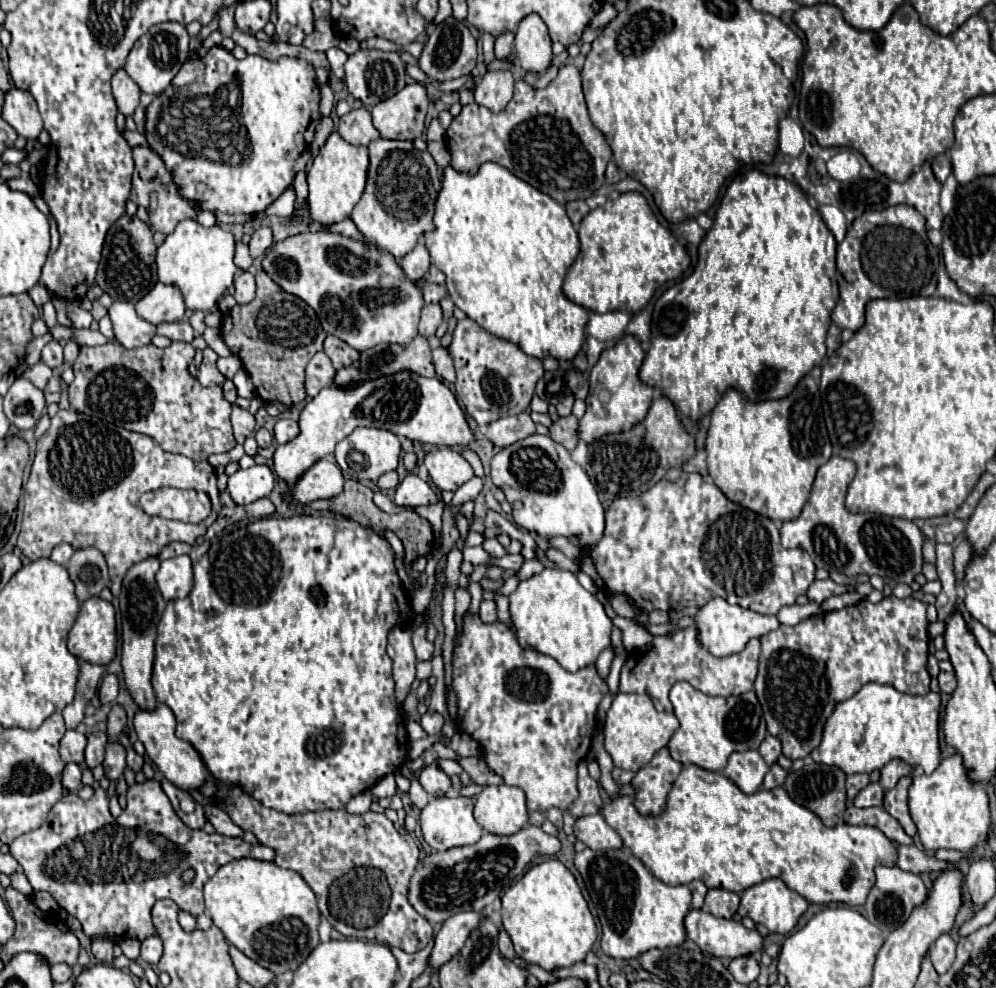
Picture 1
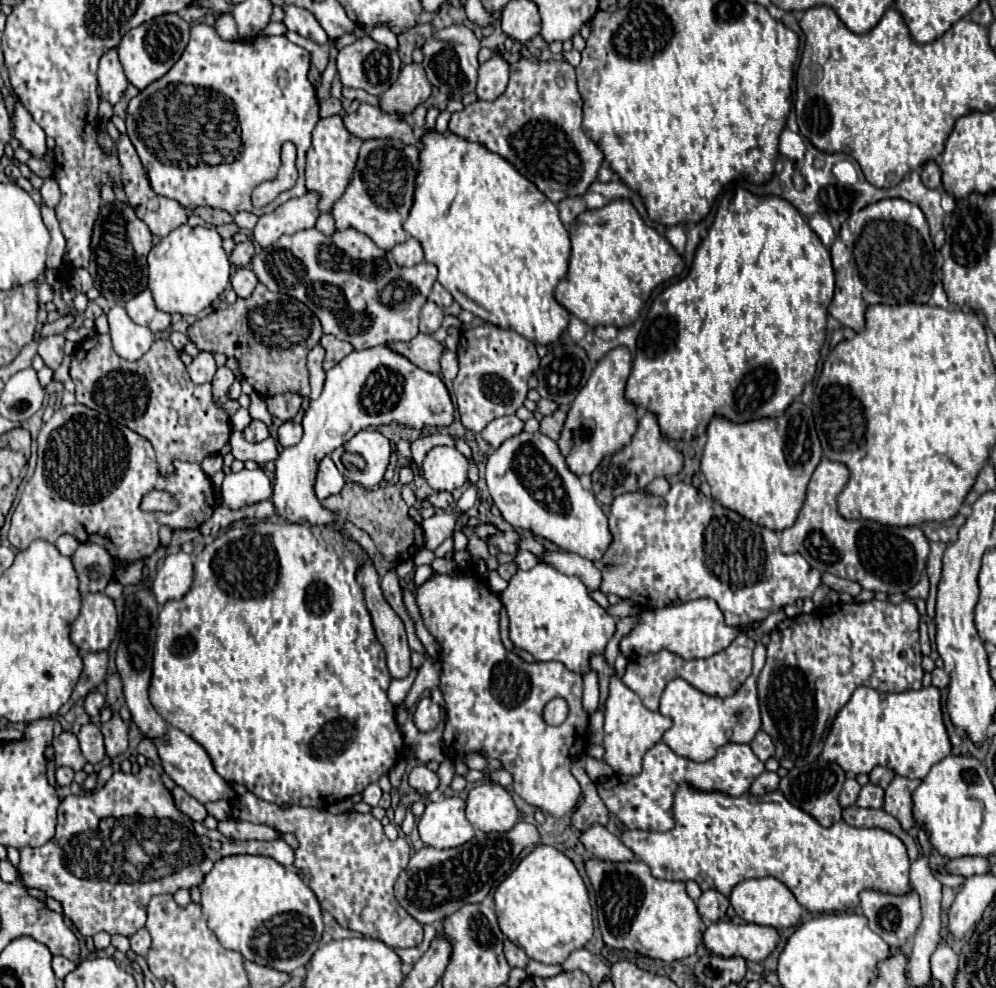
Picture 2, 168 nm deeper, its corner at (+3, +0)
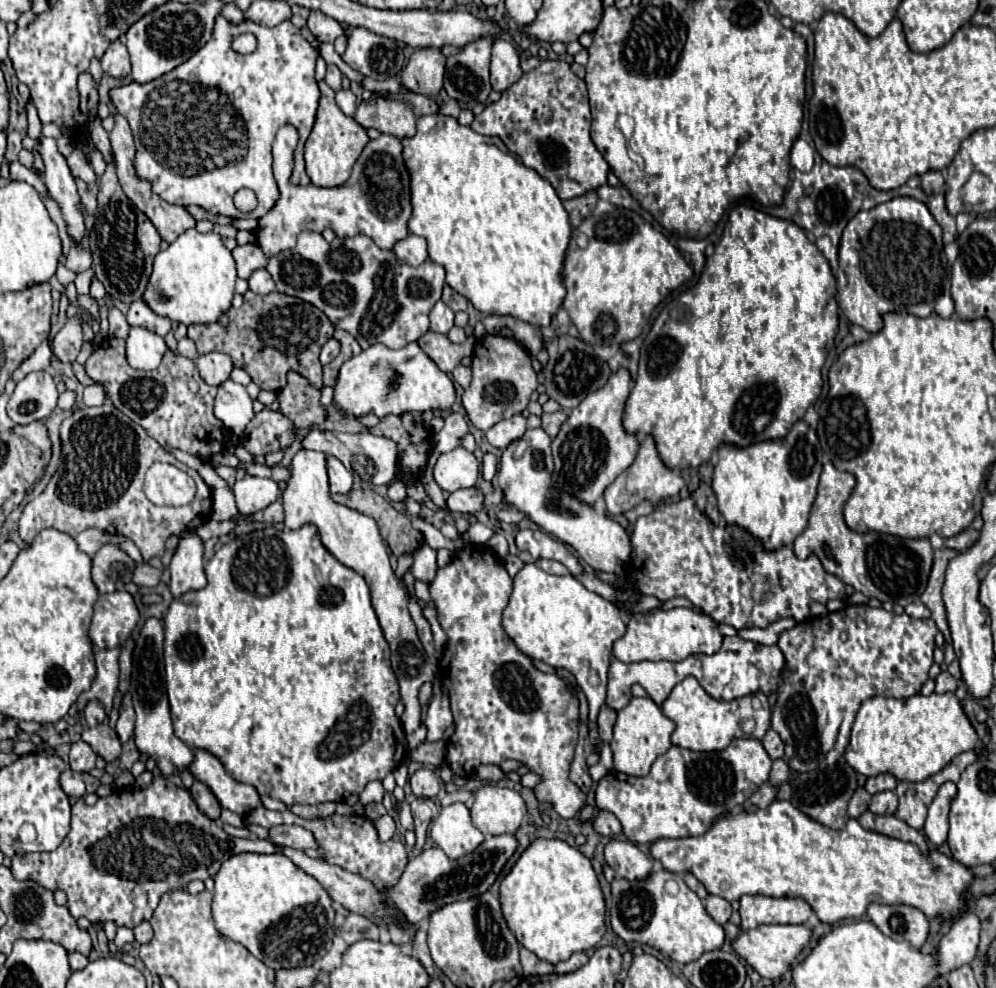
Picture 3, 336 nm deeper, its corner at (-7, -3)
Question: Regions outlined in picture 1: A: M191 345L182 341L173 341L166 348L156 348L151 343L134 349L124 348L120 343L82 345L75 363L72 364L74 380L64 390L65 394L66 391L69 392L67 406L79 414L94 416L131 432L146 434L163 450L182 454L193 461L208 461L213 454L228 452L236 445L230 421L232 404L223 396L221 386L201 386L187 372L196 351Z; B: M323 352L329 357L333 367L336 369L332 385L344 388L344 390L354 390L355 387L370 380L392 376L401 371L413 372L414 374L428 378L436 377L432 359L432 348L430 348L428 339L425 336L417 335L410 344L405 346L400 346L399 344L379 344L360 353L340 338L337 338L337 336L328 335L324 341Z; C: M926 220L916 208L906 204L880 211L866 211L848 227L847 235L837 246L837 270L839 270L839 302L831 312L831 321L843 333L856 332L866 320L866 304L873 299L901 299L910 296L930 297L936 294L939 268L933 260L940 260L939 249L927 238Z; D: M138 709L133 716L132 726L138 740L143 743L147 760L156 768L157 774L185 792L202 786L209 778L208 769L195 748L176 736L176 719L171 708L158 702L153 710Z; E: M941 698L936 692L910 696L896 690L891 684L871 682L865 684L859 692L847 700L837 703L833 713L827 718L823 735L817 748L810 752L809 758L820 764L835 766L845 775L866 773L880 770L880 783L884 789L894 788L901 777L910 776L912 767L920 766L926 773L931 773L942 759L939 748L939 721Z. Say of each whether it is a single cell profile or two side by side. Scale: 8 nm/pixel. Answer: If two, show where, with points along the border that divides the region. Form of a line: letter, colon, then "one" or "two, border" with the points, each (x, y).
A: one
B: two, border (360, 353), (352, 363), (336, 370)
C: one
D: one
E: two, border (912, 766), (903, 759), (894, 757), (880, 771)

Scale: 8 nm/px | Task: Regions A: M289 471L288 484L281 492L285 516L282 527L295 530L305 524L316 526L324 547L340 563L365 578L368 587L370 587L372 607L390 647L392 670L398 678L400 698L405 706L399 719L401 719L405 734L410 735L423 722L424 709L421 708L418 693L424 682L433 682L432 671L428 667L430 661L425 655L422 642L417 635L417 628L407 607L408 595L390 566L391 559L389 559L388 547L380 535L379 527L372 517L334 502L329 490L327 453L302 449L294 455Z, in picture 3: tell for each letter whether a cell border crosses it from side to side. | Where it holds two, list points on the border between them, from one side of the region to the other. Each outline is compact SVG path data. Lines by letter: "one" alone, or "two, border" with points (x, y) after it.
A: one

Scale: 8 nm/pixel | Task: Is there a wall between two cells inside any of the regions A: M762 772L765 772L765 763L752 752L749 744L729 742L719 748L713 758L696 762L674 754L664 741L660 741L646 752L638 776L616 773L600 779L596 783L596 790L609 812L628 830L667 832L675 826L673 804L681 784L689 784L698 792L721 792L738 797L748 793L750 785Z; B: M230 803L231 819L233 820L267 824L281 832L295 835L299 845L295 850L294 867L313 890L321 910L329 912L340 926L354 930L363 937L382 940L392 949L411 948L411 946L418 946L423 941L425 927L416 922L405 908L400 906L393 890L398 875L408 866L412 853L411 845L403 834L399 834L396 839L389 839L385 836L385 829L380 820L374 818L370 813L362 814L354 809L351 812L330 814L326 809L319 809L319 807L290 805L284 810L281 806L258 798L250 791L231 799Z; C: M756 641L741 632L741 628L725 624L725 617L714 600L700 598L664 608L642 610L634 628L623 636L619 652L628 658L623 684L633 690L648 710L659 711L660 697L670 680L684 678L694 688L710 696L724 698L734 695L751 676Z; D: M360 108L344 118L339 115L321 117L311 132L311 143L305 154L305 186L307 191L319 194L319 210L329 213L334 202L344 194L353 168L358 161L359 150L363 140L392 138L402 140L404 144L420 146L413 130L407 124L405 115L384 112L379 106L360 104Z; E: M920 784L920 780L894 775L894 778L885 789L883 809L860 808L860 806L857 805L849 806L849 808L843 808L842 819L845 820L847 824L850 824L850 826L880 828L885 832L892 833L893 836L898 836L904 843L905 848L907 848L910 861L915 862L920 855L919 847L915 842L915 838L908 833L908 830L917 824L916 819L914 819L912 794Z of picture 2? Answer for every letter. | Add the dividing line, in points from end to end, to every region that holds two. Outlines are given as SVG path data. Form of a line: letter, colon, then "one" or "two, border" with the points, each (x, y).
A: one
B: one
C: two, border (741, 633), (723, 650), (708, 657), (684, 658), (667, 649), (660, 649), (628, 659)
D: two, border (343, 118), (343, 125), (362, 140)
E: two, border (882, 809), (887, 811), (907, 831)

